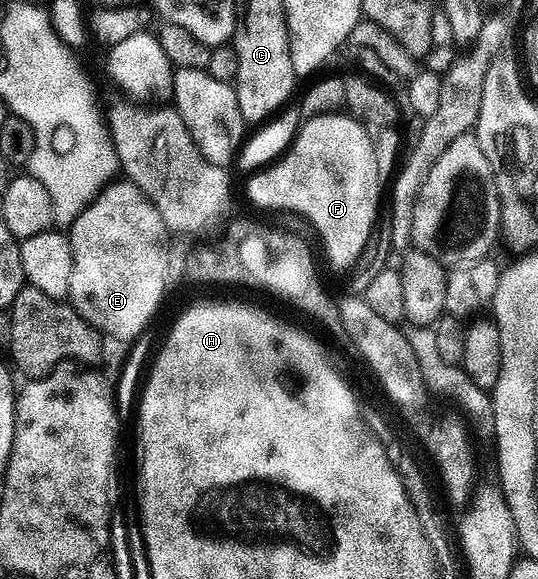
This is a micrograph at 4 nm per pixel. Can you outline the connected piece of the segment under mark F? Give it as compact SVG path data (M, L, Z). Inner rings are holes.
M337 111L335 113L327 113L326 115L318 115L317 117L307 118L296 130L296 136L292 139L292 144L284 150L282 156L273 161L271 165L253 172L248 177L249 181L249 202L256 204L260 209L289 209L292 213L301 213L314 228L320 232L320 237L324 240L324 249L328 252L328 257L340 269L348 269L360 257L360 252L368 245L368 236L372 233L372 224L376 221L376 212L380 209L380 189L382 183L378 179L378 159L374 159L374 143L370 143L370 135L366 135L366 131L353 119L347 112Z

